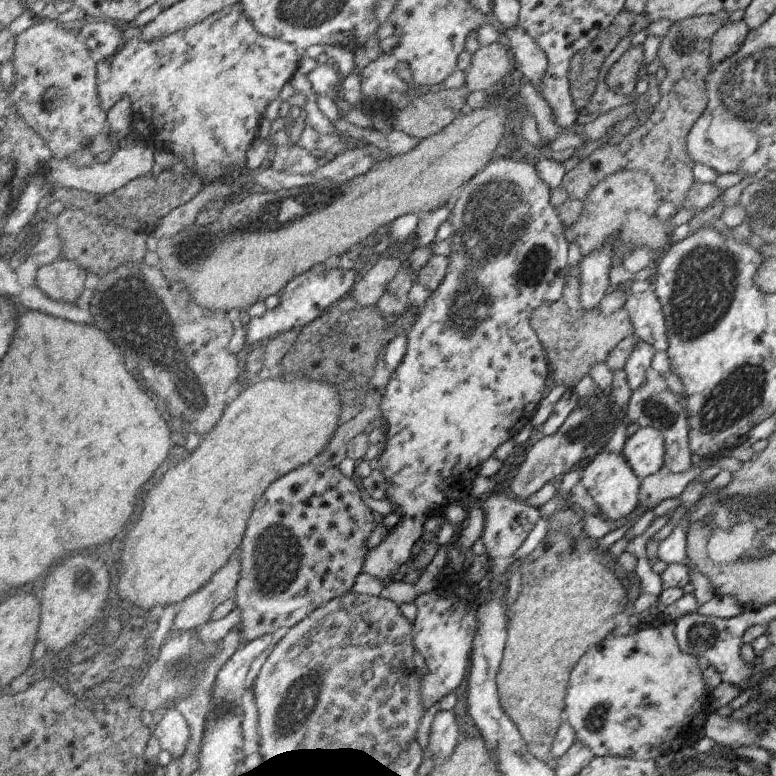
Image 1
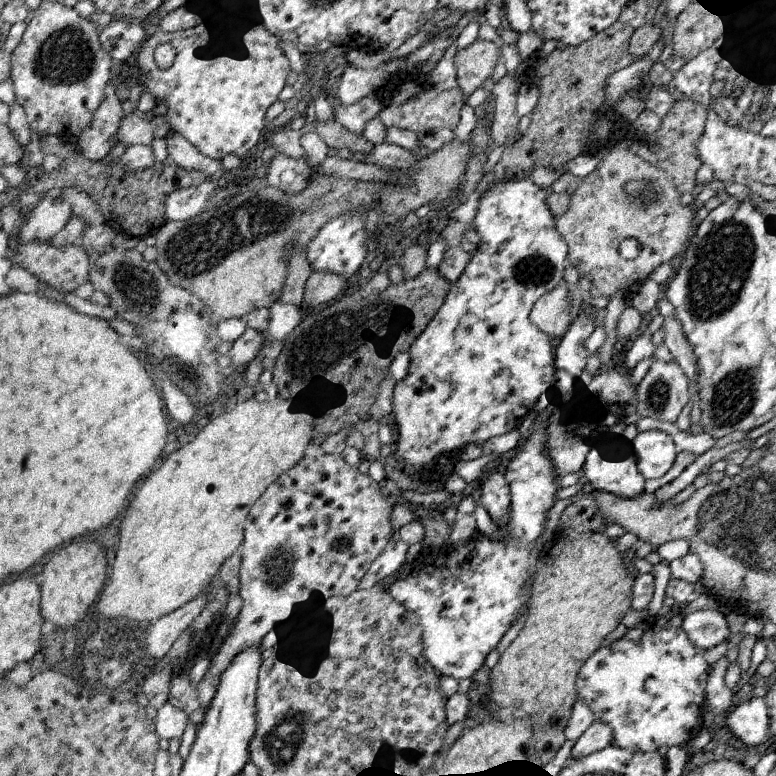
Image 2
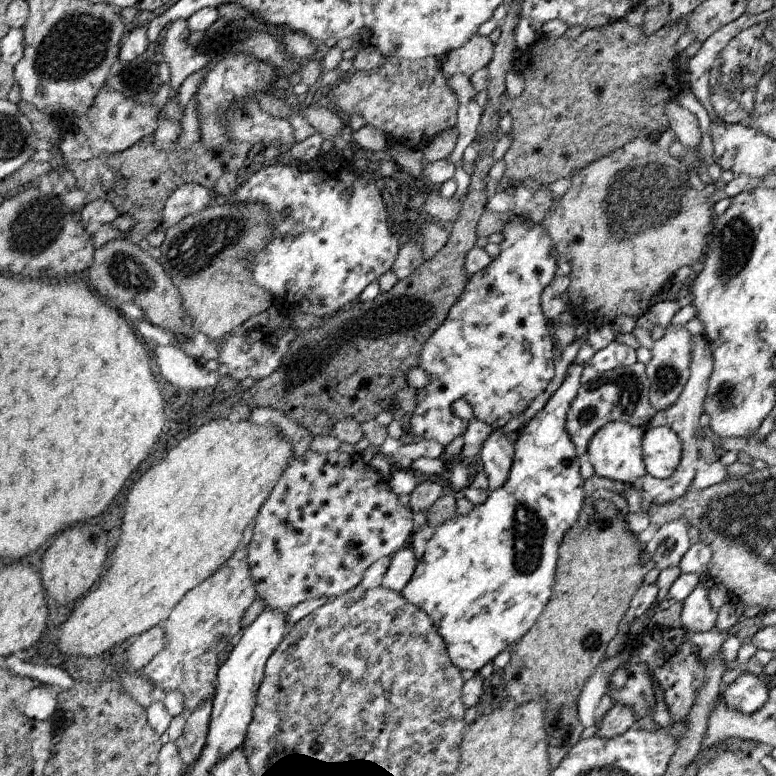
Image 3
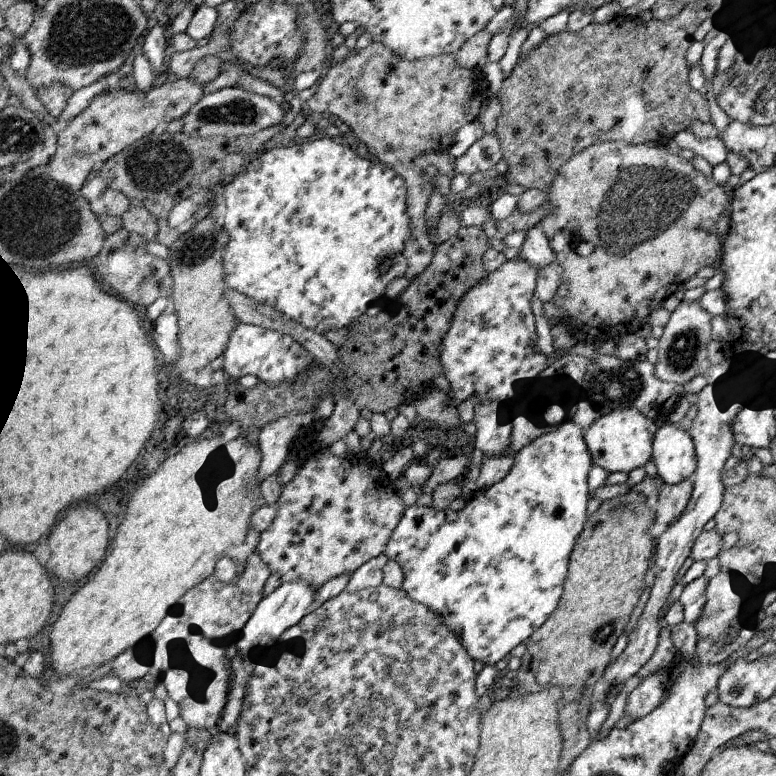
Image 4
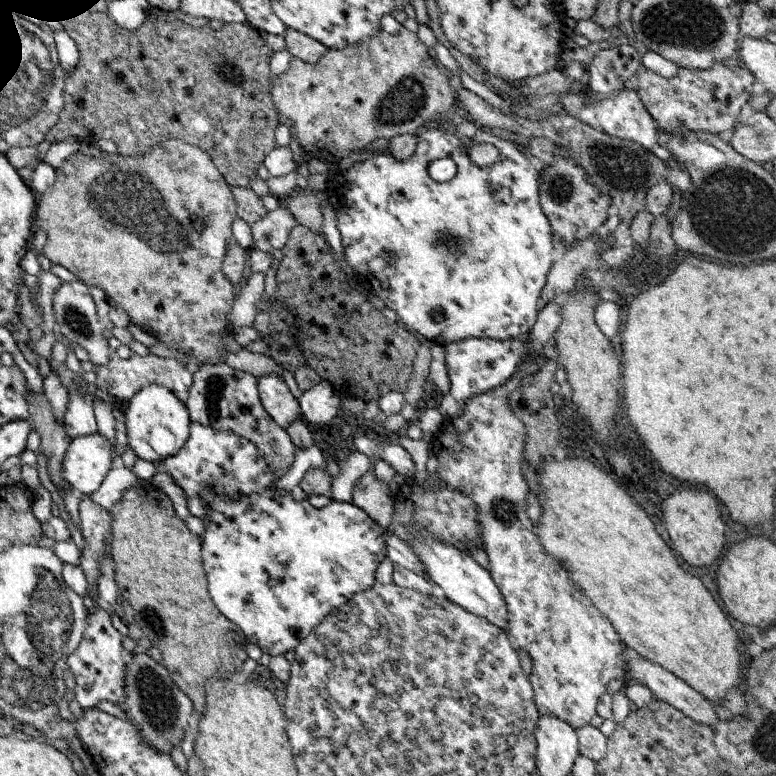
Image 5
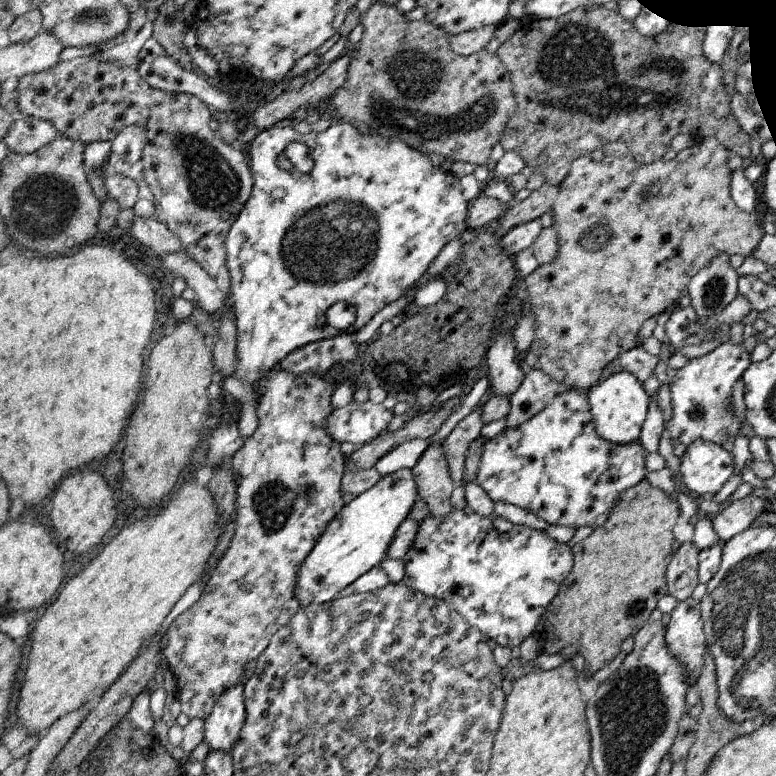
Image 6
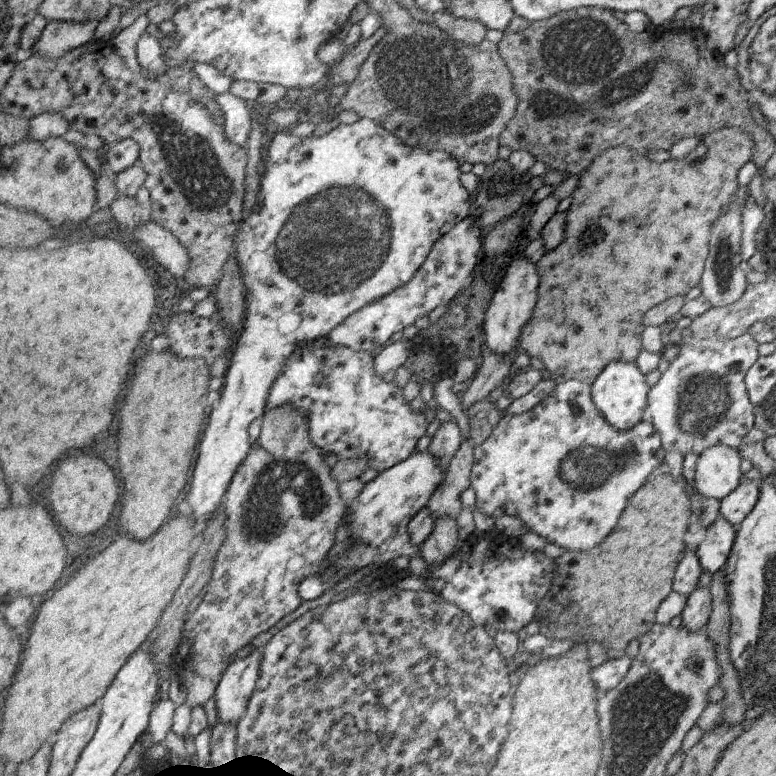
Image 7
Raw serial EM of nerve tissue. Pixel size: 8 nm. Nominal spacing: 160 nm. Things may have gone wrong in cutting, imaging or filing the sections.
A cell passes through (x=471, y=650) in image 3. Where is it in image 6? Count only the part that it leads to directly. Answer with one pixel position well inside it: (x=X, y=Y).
(x=501, y=576)

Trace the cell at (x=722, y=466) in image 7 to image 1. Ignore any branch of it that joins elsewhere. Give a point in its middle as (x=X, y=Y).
(x=645, y=450)

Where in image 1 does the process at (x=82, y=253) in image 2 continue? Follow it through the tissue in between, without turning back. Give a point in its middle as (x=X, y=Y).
(x=65, y=281)

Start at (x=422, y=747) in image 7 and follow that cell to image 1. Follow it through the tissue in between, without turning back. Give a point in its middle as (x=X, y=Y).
(x=336, y=701)

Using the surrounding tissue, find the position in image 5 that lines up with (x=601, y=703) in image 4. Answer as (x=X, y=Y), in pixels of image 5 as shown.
(x=174, y=703)

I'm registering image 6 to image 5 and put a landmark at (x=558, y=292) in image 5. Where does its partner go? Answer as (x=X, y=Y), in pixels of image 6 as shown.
(x=217, y=292)

